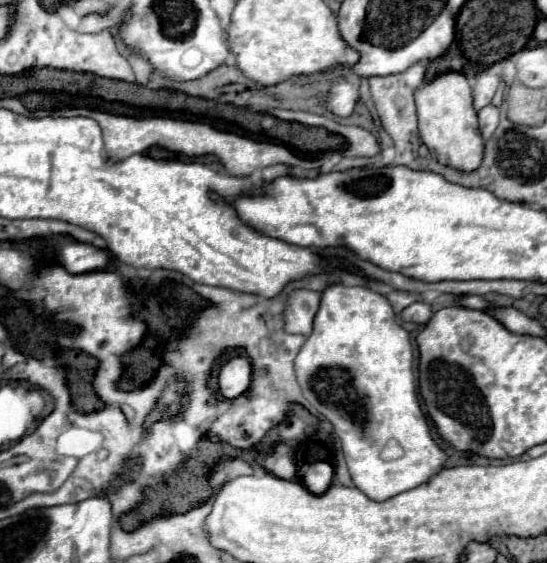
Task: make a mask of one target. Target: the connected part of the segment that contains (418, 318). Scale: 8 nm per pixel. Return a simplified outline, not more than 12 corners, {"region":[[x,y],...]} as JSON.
{"region":[[413,303],[401,319],[427,323],[433,315],[429,303]]}

